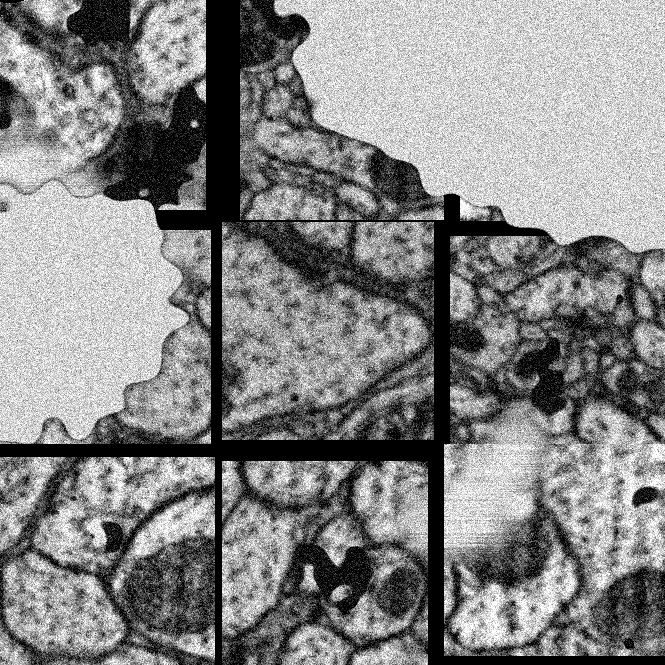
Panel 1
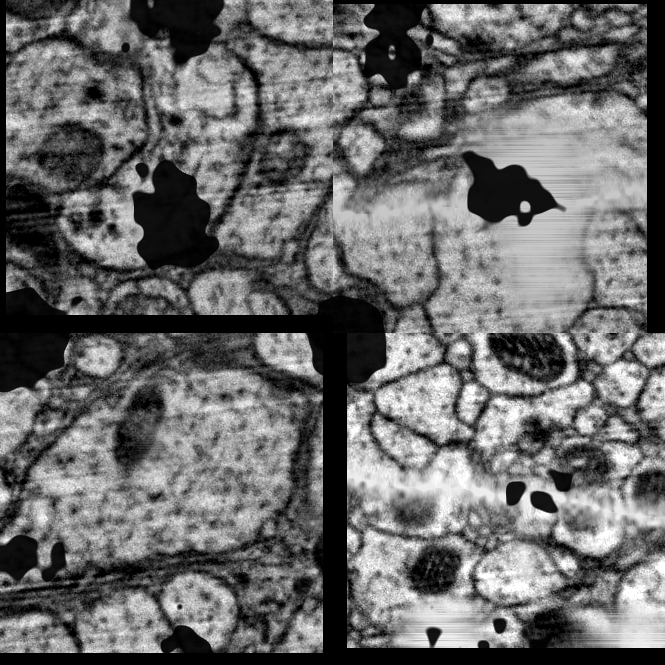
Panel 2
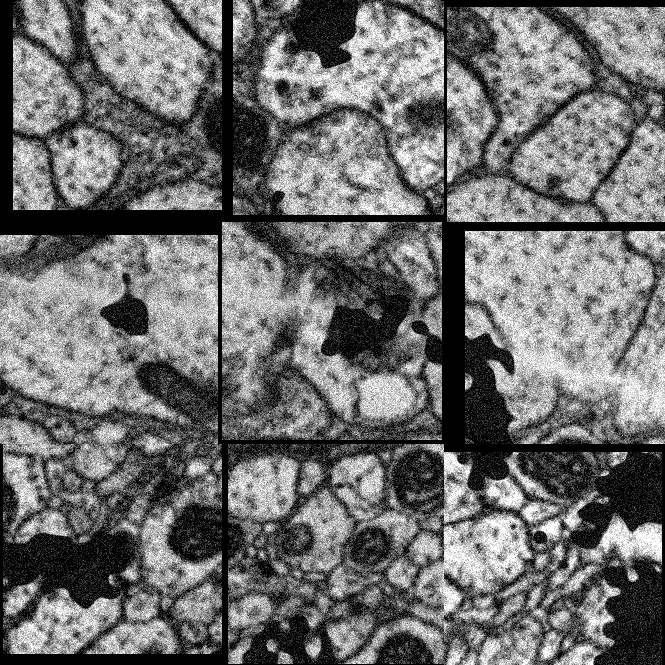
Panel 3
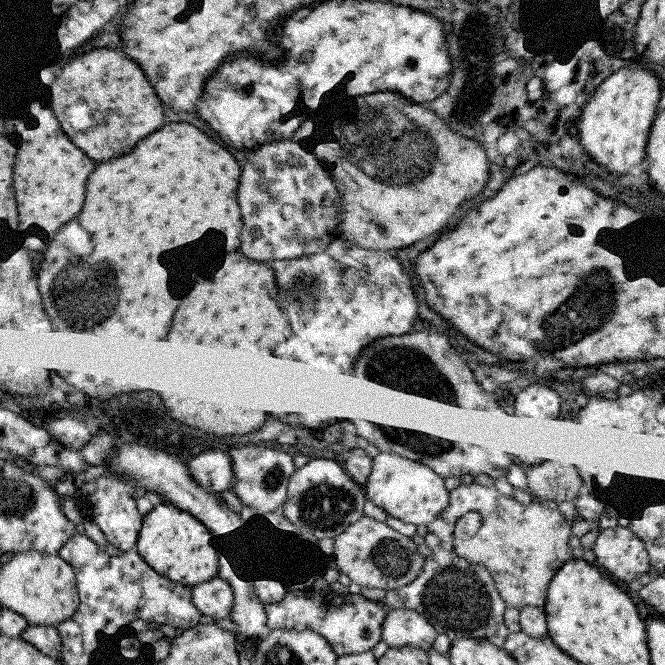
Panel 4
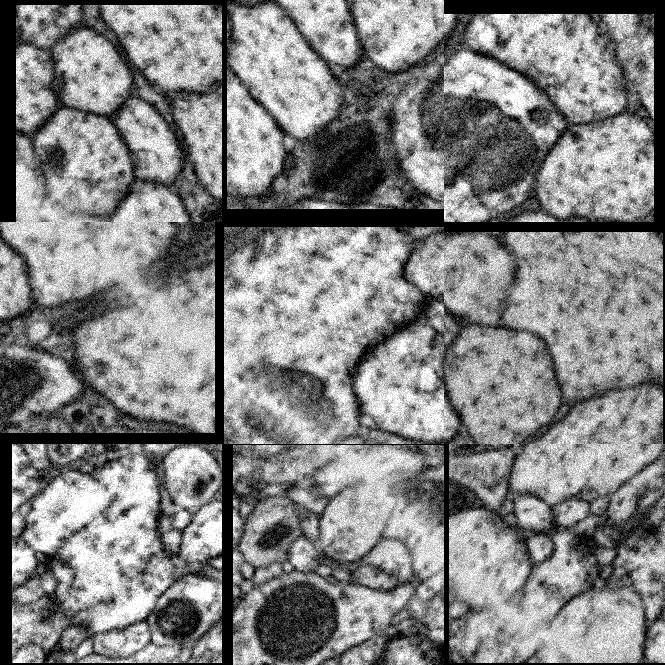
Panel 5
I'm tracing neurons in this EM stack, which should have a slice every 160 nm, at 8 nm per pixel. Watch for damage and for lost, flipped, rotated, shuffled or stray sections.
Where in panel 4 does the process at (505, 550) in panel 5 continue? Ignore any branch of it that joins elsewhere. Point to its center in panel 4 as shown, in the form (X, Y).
(178, 546)

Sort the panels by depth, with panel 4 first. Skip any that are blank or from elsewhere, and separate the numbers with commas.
4, 2, 3, 1, 5

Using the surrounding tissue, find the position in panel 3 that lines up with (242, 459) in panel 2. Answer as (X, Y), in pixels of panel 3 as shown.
(178, 273)

